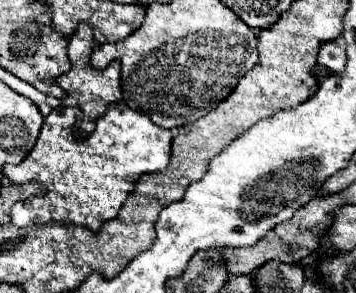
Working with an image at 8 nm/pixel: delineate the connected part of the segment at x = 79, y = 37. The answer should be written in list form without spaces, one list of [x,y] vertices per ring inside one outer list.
[[[82,22],[78,26],[78,30],[68,40],[68,54],[70,54],[70,60],[72,60],[72,70],[58,78],[58,84],[66,90],[66,94],[72,96],[74,100],[78,100],[78,106],[84,114],[84,118],[80,122],[82,132],[92,132],[94,126],[96,126],[96,120],[100,116],[104,116],[106,108],[123,98],[120,84],[121,64],[119,61],[113,61],[104,70],[96,70],[96,68],[92,70],[90,68],[90,52],[94,48],[94,44],[96,44],[96,40],[94,40],[94,32],[92,32],[90,24]]]

